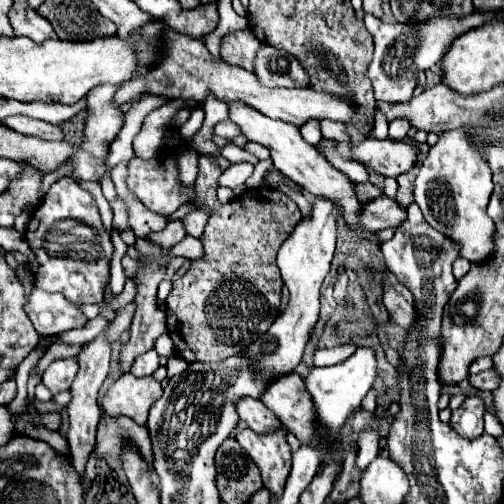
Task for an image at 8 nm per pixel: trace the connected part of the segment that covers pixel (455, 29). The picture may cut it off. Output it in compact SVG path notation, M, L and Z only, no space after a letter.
M473 11L471 15L461 17L461 19L435 17L421 25L405 25L405 23L387 25L373 15L365 15L365 27L373 35L373 41L375 41L375 57L369 65L375 99L383 101L383 103L393 103L393 105L399 101L409 101L417 87L419 71L425 71L425 69L433 67L437 61L441 61L445 49L455 41L455 37L463 35L465 31L469 31L473 27L483 25L485 21L491 21L495 17L497 17L495 13Z

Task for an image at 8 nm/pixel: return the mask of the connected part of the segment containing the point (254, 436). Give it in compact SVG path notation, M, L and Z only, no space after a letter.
M249 427L241 429L235 439L249 453L255 465L261 471L263 487L271 493L271 497L281 497L281 489L291 471L291 449L285 441L285 433L255 433Z

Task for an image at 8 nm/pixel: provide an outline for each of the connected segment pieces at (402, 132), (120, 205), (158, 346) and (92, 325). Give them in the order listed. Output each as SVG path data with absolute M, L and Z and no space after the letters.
M401 119L401 121L391 121L389 123L389 137L391 139L403 139L405 135L407 135L407 131L409 131L409 121L405 121L405 119Z
M117 197L117 201L113 201L111 207L113 207L113 225L115 225L119 231L127 229L127 227L129 227L129 219L127 219L127 209L125 209L123 199Z
M164 333L156 340L154 349L161 357L171 358L174 355L173 342L168 333Z
M95 317L95 319L87 321L87 325L83 329L75 329L75 331L67 331L67 333L59 335L57 341L65 341L65 343L89 343L103 329L105 329L105 319L103 317Z

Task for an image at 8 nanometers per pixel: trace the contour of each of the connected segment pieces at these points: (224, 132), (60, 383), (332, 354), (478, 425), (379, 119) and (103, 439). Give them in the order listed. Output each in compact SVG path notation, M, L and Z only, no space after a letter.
M221 121L221 123L217 123L215 133L219 133L219 137L231 141L231 139L233 139L235 135L239 135L241 131L239 131L239 127L237 127L235 123L231 123L231 121Z
M67 357L67 359L57 359L53 361L45 373L43 373L43 385L53 393L61 393L61 391L67 391L77 375L77 357Z
M348 342L333 348L318 349L313 356L314 366L325 367L344 361L356 351L357 347L354 342Z
M467 397L465 403L451 413L449 425L467 439L475 439L483 433L483 413L485 405L479 397Z
M377 112L375 114L373 129L373 138L385 140L388 138L388 122L383 114Z
M105 417L99 423L97 429L97 453L99 455L113 455L119 459L121 455L121 443L129 439L133 441L141 455L145 457L145 461L149 465L153 465L153 457L151 457L151 441L149 441L149 433L145 427L137 425L135 421L131 421L129 417Z

